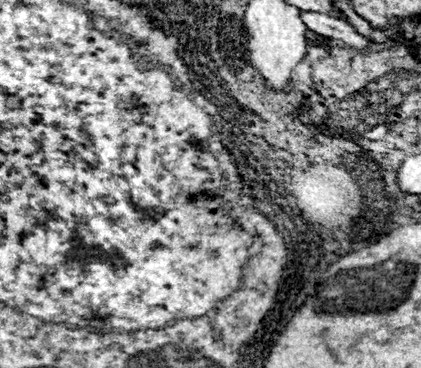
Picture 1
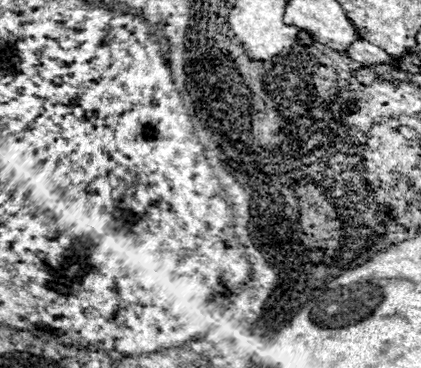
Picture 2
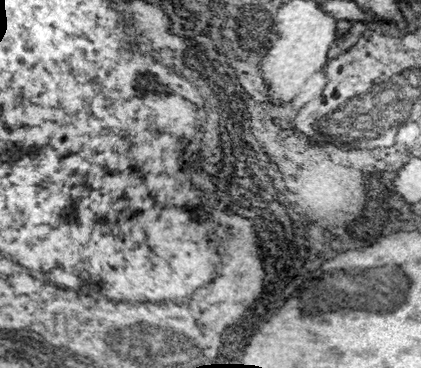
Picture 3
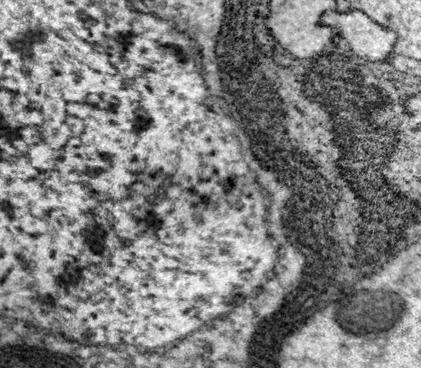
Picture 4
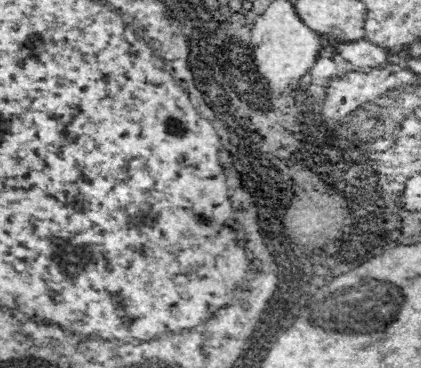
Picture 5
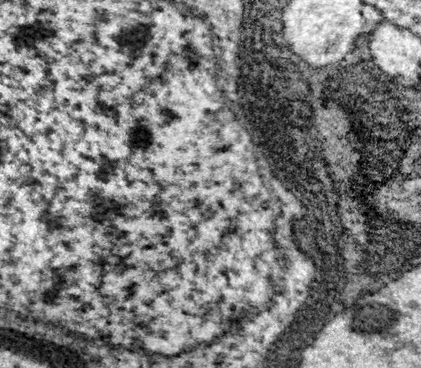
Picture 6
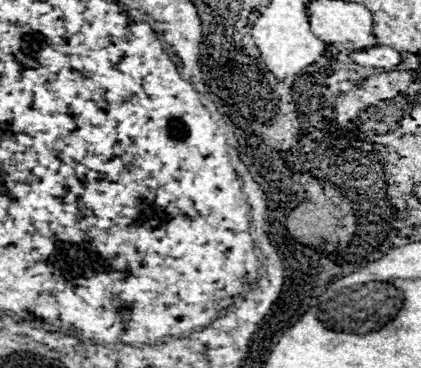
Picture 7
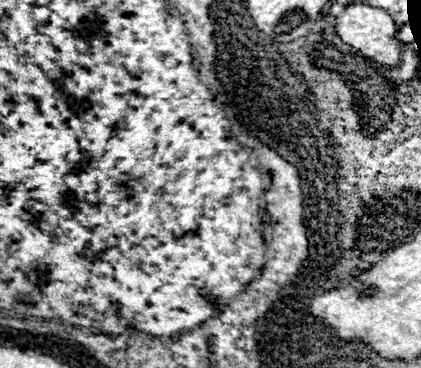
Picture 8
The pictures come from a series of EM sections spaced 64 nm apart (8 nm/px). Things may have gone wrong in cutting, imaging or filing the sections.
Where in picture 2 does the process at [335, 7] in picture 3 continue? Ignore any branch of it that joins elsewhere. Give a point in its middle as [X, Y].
[364, 52]

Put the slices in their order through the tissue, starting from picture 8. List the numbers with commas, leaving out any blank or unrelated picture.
8, 6, 4, 2, 7, 5, 1, 3

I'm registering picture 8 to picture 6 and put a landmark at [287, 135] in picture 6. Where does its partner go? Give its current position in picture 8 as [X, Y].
[255, 104]

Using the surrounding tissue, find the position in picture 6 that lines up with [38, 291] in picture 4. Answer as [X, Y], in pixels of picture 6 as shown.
[30, 287]

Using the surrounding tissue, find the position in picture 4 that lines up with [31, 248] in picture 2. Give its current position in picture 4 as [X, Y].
[49, 230]

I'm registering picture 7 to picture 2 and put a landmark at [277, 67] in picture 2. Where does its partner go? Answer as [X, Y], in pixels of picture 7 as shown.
[307, 75]

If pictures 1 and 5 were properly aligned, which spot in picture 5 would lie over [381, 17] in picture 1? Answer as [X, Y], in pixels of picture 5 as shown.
[386, 28]

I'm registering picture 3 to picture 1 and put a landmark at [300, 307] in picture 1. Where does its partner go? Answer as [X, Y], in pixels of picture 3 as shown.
[291, 300]

